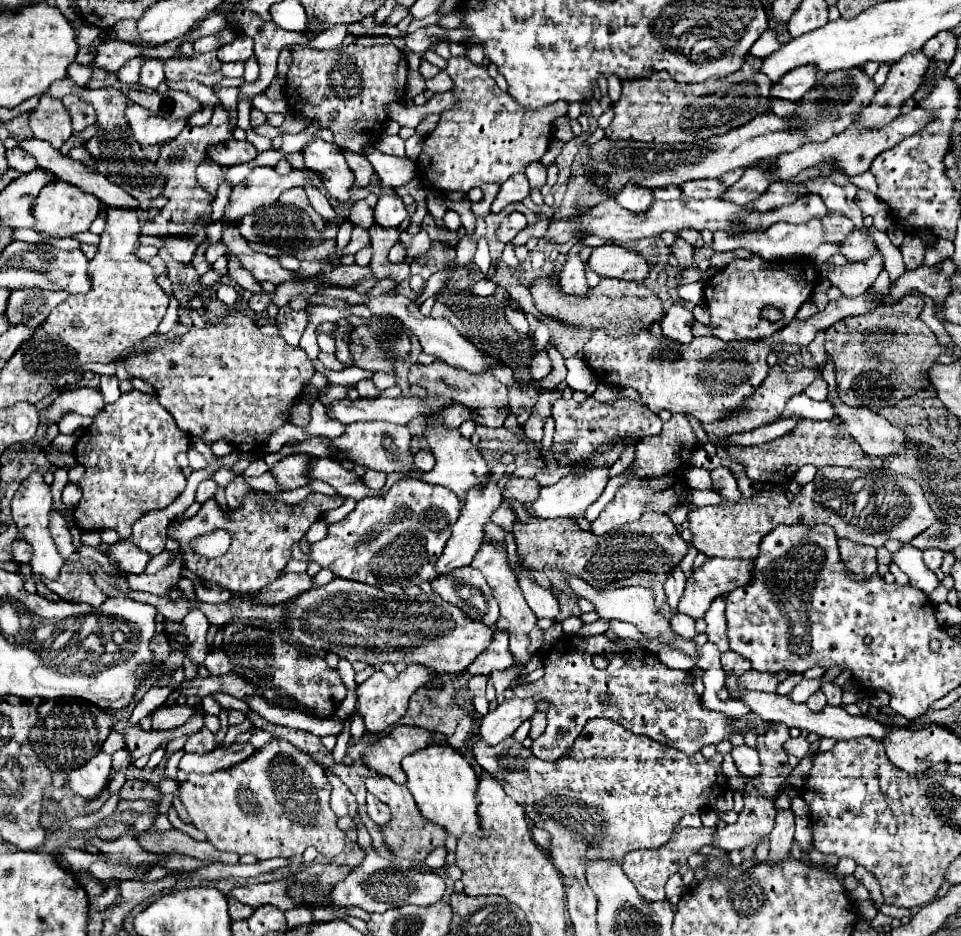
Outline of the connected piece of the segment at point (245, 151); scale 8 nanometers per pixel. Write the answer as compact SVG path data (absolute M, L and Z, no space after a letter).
M228 138L226 142L208 146L208 156L220 164L220 166L234 166L240 162L250 162L258 156L258 150L250 142L240 142L234 138Z

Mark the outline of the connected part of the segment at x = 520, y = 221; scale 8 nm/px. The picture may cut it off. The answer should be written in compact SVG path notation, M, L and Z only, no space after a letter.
M513 211L508 218L504 218L504 222L498 228L498 240L502 242L510 242L514 236L524 230L528 226L528 222L524 214L519 211Z

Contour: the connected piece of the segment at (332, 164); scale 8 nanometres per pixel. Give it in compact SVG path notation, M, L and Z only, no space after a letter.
M314 138L310 144L306 144L302 154L306 166L322 174L326 190L340 202L348 200L354 174L344 160L344 150L340 150L340 146L330 144L322 138Z

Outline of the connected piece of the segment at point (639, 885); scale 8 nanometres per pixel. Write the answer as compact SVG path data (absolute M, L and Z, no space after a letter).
M682 828L674 840L666 842L664 846L660 846L658 850L634 850L628 852L624 856L622 862L622 870L628 876L628 880L632 880L632 884L636 886L636 890L644 896L644 900L648 902L656 902L656 900L666 900L664 896L664 884L666 880L678 872L678 868L682 868L686 864L686 860L696 854L702 846L712 844L712 834L716 830L686 830Z

